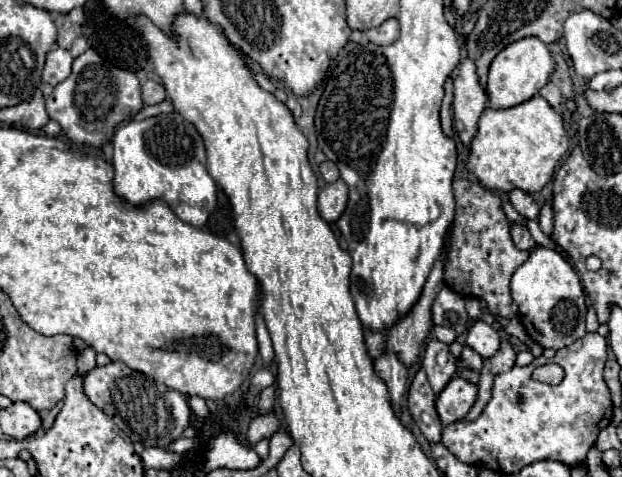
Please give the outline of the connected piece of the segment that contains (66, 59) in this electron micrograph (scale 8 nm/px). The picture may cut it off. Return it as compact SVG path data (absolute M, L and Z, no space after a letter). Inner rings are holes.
M55 46L47 56L45 70L43 70L43 82L49 82L51 86L63 82L71 74L71 64L73 64L71 52Z

